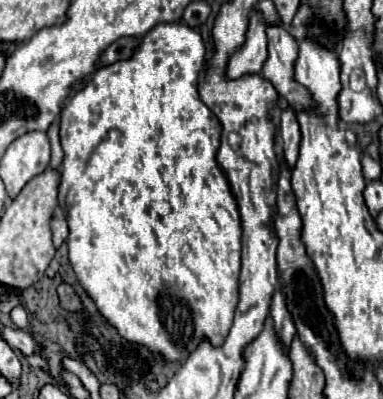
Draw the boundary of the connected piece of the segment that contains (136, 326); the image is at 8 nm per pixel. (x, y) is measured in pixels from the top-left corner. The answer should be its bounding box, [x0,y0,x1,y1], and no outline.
[58,24,241,362]

